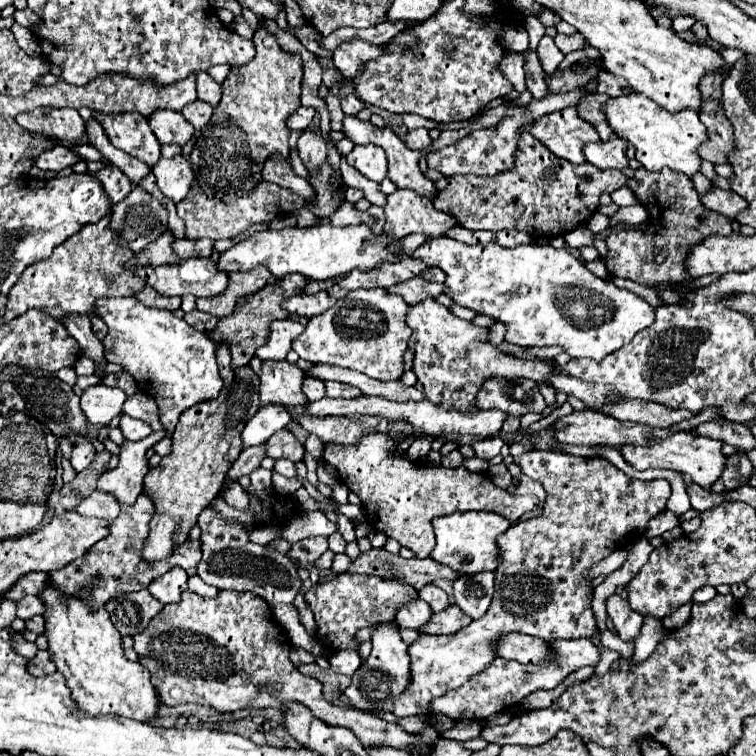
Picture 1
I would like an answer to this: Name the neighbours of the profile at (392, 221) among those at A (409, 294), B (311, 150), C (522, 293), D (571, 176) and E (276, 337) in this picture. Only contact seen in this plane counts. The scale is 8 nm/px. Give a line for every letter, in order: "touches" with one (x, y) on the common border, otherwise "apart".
A: apart
B: apart
C: touches (436, 237)
D: touches (443, 211)
E: apart

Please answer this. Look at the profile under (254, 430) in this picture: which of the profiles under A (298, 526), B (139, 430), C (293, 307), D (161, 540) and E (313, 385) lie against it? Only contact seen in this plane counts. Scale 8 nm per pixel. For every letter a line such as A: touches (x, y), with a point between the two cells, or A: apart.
A: apart
B: apart
C: apart
D: touches (245, 425)
E: apart

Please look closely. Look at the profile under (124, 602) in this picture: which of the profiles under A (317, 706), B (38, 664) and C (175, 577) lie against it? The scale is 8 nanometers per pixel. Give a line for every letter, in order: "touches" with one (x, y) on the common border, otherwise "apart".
A: touches (150, 620)
B: apart
C: touches (155, 597)

